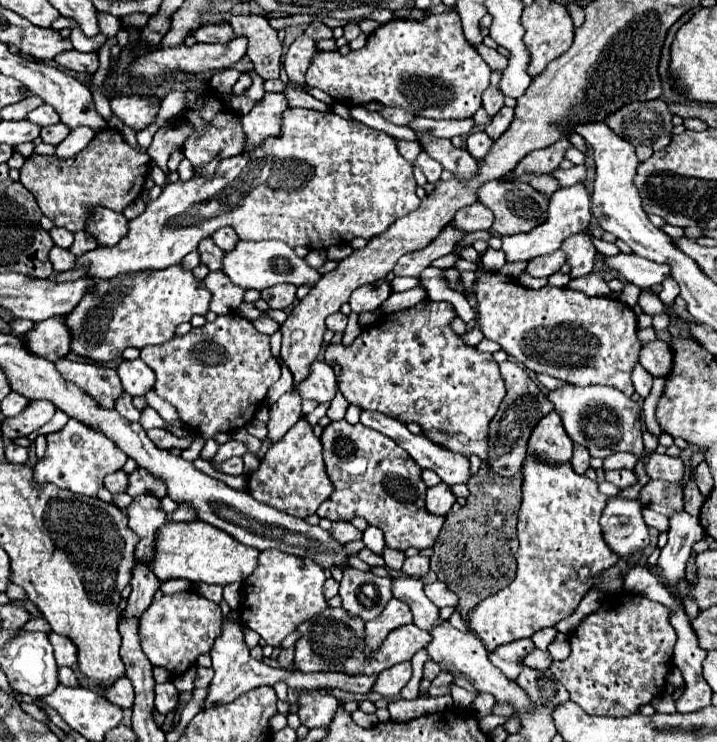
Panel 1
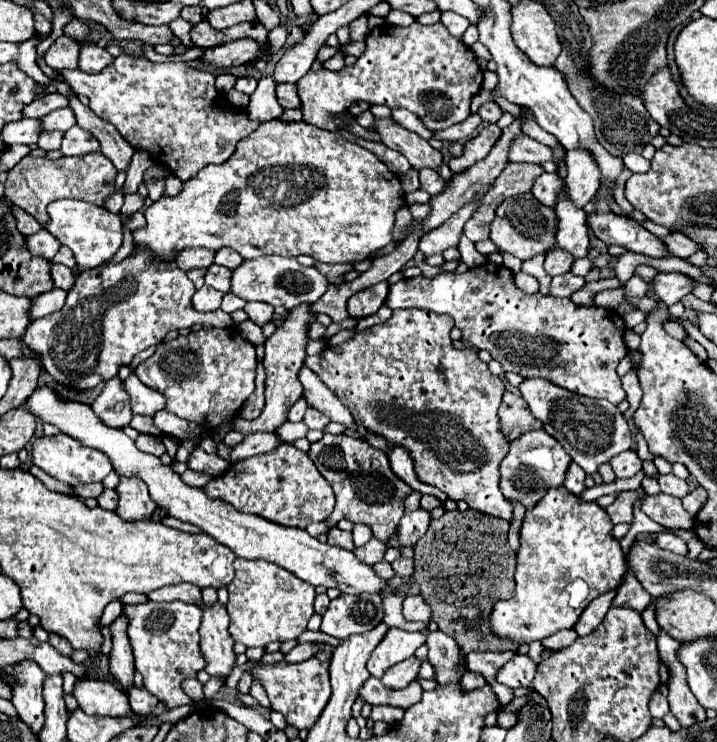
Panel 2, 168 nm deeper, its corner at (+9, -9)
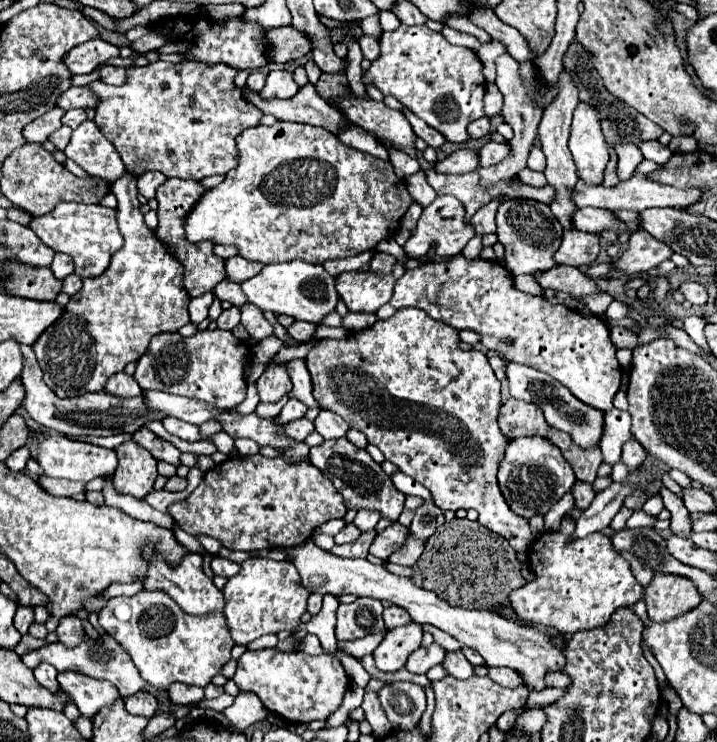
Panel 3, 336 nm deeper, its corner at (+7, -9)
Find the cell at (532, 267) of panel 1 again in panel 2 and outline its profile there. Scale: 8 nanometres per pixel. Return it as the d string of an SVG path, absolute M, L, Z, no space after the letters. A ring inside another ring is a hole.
M554 248L552 252L548 252L548 254L546 254L544 270L546 270L550 276L558 276L558 274L566 274L566 272L570 272L572 264L574 264L572 254L568 254L566 250Z

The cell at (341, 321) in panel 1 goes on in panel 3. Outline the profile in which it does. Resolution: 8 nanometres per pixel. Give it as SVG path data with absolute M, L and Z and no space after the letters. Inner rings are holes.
M298 320L298 322L294 322L290 328L288 328L288 334L292 336L292 338L296 338L298 342L308 342L312 336L314 336L314 332L316 332L316 324L312 324L312 322L302 322L302 320Z

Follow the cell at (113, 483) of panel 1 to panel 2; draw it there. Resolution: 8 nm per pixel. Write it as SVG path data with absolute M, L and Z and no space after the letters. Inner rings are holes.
M90 482L90 484L72 486L72 490L74 490L74 494L76 494L78 498L96 498L96 496L104 490L104 486L102 486L100 482Z

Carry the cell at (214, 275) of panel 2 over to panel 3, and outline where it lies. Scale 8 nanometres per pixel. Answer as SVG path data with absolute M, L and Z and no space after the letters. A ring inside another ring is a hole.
M222 280L216 288L214 288L214 294L220 298L220 300L228 300L230 304L234 306L242 306L246 302L246 296L242 294L240 290L240 284L234 284L230 280Z

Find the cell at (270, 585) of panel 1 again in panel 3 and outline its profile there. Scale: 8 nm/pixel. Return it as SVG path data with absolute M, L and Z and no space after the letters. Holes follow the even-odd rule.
M248 558L242 562L240 572L232 576L224 590L226 600L226 622L230 628L230 636L236 644L246 646L248 642L264 636L278 634L280 630L294 632L300 626L300 618L306 612L310 592L302 586L294 564L288 560L276 562L268 558Z

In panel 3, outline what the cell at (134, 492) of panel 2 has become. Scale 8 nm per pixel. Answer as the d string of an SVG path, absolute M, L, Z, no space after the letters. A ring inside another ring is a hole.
M126 442L116 448L118 470L112 476L112 484L118 494L130 494L144 500L154 490L154 480L158 476L156 460L146 454L136 442Z

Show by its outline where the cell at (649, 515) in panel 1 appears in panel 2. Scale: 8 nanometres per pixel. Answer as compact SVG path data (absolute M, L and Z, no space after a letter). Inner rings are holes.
M660 532L660 534L656 536L656 544L658 544L660 548L666 548L666 550L674 552L674 554L682 554L682 556L688 554L686 542L684 542L680 536L670 534L670 532Z

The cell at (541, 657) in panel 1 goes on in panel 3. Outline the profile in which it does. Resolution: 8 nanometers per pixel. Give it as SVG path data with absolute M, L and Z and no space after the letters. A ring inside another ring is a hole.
M488 668L488 676L494 682L498 682L500 686L506 686L506 688L524 686L524 678L522 678L522 674L518 674L518 670L510 670L510 668Z

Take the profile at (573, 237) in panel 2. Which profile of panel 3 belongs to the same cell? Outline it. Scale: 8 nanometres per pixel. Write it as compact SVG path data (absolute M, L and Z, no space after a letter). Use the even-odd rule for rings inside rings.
M562 72L560 78L558 78L558 102L554 102L554 106L550 106L550 110L544 110L544 116L542 116L540 126L538 126L538 138L542 142L542 152L546 154L546 160L548 160L544 174L546 174L548 184L556 190L556 196L550 202L550 208L552 208L552 214L558 218L558 222L562 224L564 230L574 230L572 216L578 210L578 206L572 200L572 192L574 192L574 186L578 182L578 176L576 176L576 166L574 166L572 154L568 150L568 134L570 134L572 112L578 106L578 102L580 102L578 90L574 90L572 78L566 72Z

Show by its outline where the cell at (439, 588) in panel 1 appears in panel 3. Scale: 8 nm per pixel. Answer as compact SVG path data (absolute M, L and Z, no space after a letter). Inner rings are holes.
M390 604L388 608L384 608L382 616L384 616L384 622L386 622L388 630L396 628L396 626L406 626L406 624L412 622L410 614L406 610L402 610L400 606L394 606L394 604Z

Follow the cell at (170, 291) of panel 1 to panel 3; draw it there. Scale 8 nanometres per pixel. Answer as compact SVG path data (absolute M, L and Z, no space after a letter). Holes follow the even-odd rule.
M124 172L116 182L112 182L112 192L118 198L116 212L120 232L124 236L122 250L114 254L110 266L100 276L90 276L82 280L84 282L82 290L70 296L70 302L64 308L62 316L50 328L46 328L44 334L32 344L32 350L36 352L38 364L44 372L44 382L60 398L100 392L112 374L124 370L128 362L140 360L140 356L148 350L152 336L162 332L176 332L178 328L190 322L188 314L190 296L182 284L184 266L164 250L164 246L154 238L154 234L150 234L150 228L144 224L140 202L136 198L138 196L136 176Z

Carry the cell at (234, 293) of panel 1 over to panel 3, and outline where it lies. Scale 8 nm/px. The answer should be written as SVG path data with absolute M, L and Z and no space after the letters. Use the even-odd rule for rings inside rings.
M206 292L206 294L198 296L198 298L192 298L190 300L190 308L188 308L190 310L190 320L194 324L202 322L208 316L208 308L210 308L212 302L214 302L214 294L212 292Z

